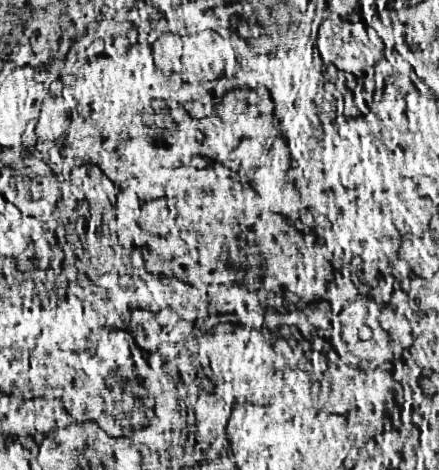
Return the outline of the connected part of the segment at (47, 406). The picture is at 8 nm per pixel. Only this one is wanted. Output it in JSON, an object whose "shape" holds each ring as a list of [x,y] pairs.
{"shape":[[[38,399],[32,403],[32,411],[34,411],[34,429],[36,433],[50,433],[52,429],[58,427],[58,415],[62,411],[60,403],[54,403],[50,399]]]}

